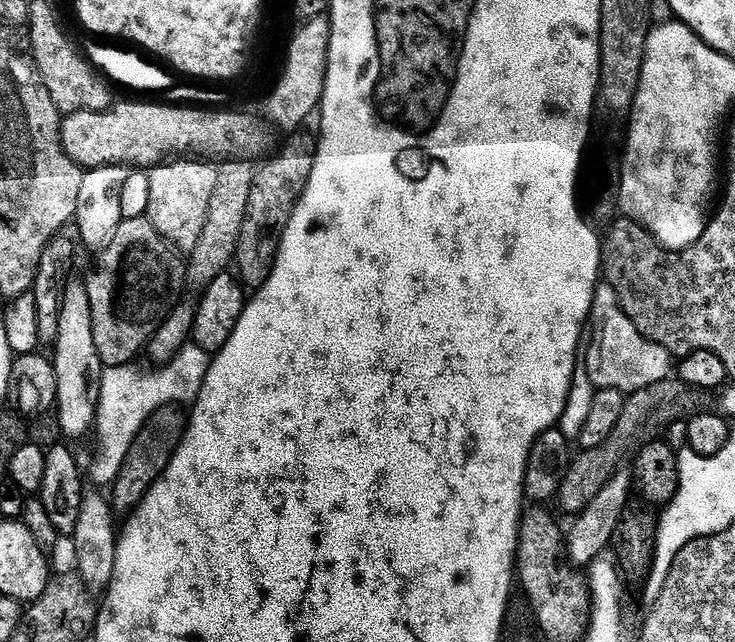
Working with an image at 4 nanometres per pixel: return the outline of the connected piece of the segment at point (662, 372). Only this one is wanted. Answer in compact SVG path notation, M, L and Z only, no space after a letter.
M601 282L596 285L596 297L592 303L591 323L602 330L599 346L592 344L588 348L586 367L592 379L593 389L616 388L625 394L640 392L643 388L652 388L660 384L674 372L674 357L662 346L650 342L630 322L630 318L620 308L620 299L611 283Z

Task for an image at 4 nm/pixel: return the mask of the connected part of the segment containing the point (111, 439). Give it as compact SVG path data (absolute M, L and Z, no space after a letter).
M189 342L175 353L168 364L158 370L146 372L136 369L135 365L124 365L122 367L106 366L103 374L103 384L101 386L100 407L96 419L96 435L100 446L96 454L96 461L93 462L90 474L88 473L88 482L91 487L99 490L106 490L115 485L120 477L121 471L132 458L138 443L136 440L151 420L152 416L168 406L178 404L193 405L198 402L205 386L205 380L212 369L211 353L195 342Z

